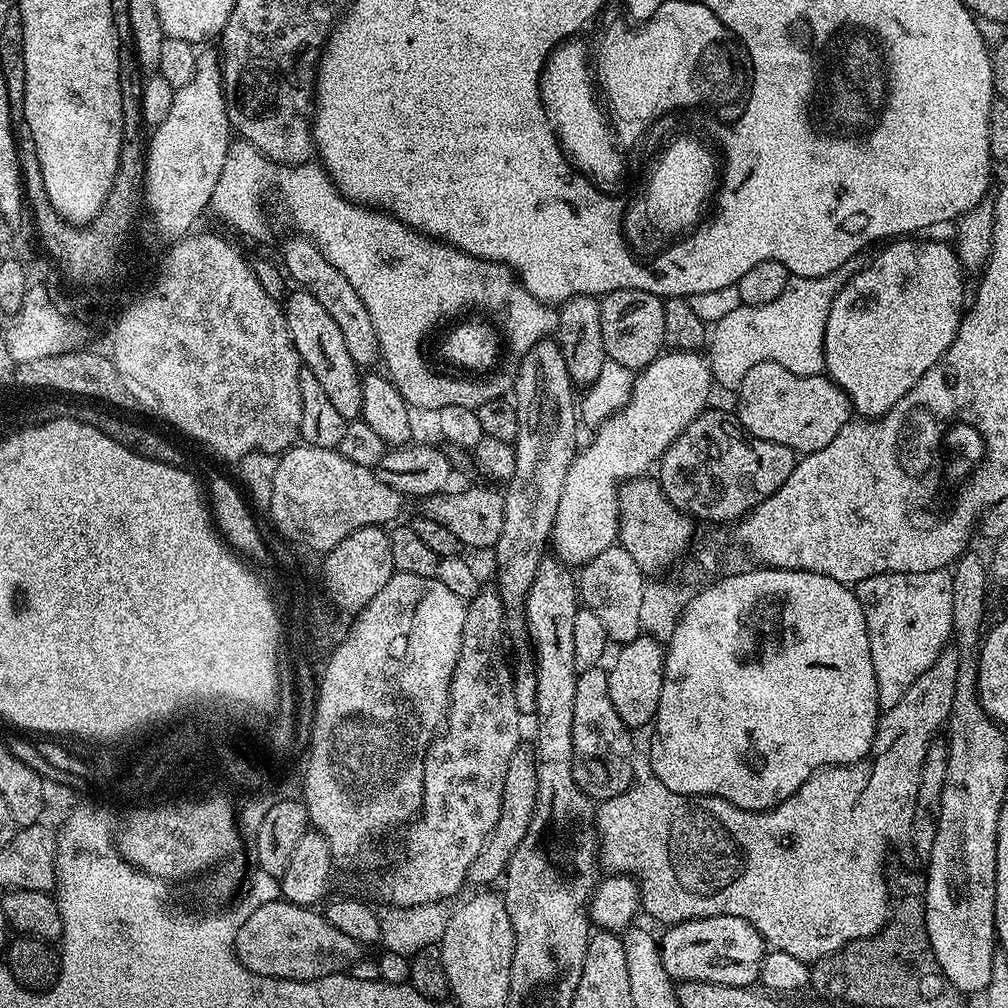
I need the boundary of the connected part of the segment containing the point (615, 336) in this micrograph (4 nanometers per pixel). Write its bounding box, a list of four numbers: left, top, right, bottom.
[600,288,666,370]

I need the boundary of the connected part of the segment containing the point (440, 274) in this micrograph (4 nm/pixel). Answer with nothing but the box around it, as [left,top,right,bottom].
[268,163,557,413]

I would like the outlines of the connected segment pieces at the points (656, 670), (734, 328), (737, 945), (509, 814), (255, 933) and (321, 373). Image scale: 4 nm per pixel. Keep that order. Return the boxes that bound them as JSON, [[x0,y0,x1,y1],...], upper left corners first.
[[607,634,666,730],[706,271,850,394],[658,916,766,987],[468,746,538,886],[236,898,362,980],[282,290,362,420]]

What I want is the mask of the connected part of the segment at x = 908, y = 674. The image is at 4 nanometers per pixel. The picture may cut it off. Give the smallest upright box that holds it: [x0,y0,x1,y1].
[854,568,954,708]

